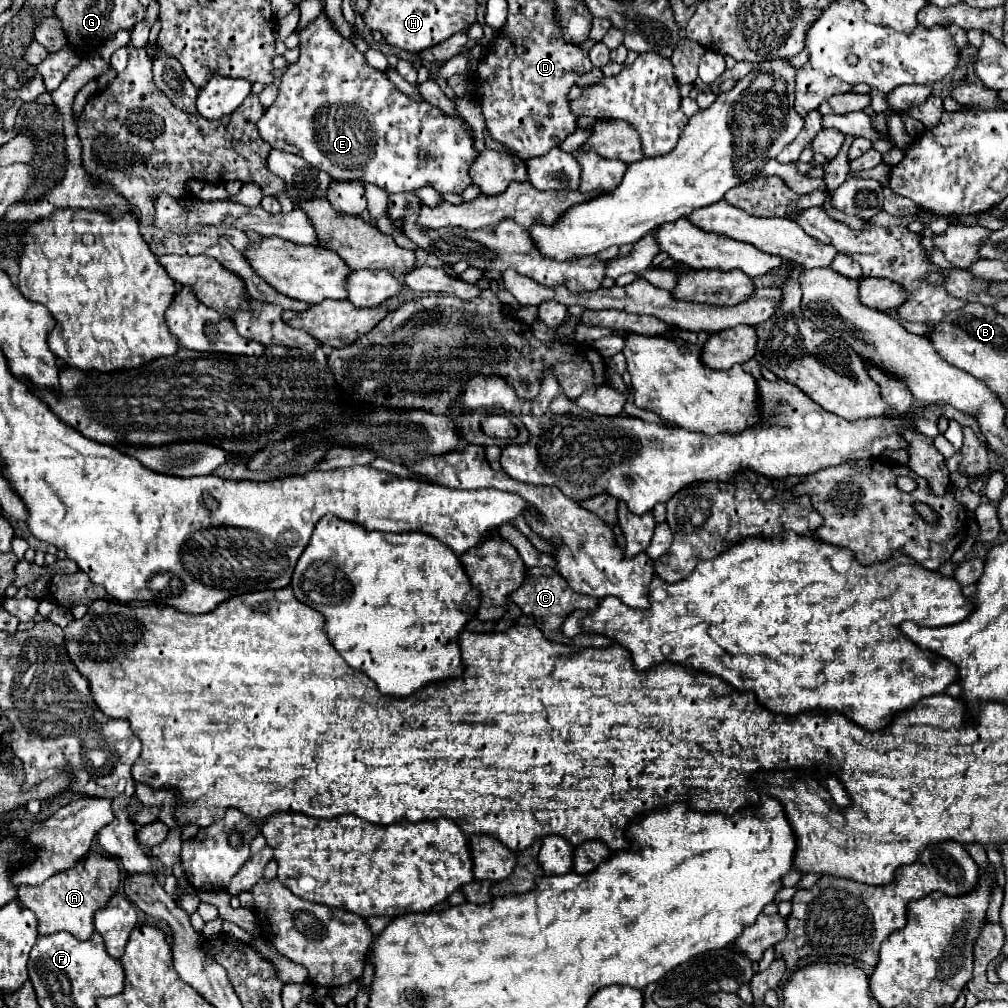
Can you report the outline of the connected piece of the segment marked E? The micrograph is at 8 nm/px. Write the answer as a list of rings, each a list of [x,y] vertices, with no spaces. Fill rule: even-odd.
[[[321,12],[319,18],[315,18],[313,22],[309,22],[305,28],[299,28],[299,60],[287,68],[287,72],[283,74],[281,78],[281,86],[279,86],[279,96],[277,100],[265,110],[265,114],[261,116],[261,120],[257,122],[257,130],[259,130],[259,136],[271,144],[271,148],[279,148],[283,152],[293,152],[301,158],[305,158],[311,166],[317,166],[321,170],[325,170],[333,180],[345,180],[345,182],[365,182],[365,184],[375,184],[383,190],[387,190],[389,194],[395,194],[395,192],[413,192],[417,188],[423,188],[423,186],[431,186],[435,188],[437,192],[455,192],[455,194],[461,194],[469,184],[471,184],[471,178],[469,178],[469,166],[473,164],[473,160],[477,158],[477,152],[473,148],[473,140],[467,132],[467,126],[461,124],[457,118],[451,118],[451,116],[445,116],[437,106],[421,100],[421,102],[415,102],[411,98],[407,98],[403,92],[399,92],[387,78],[385,72],[379,72],[375,68],[371,68],[367,62],[365,62],[365,56],[361,52],[355,50],[355,46],[345,40],[333,20]]]

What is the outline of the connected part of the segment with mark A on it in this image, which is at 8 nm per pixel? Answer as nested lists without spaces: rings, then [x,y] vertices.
[[[89,852],[87,858],[77,862],[77,866],[73,866],[65,872],[53,874],[41,886],[21,884],[19,892],[17,892],[17,900],[25,908],[35,912],[35,916],[39,920],[39,934],[47,936],[47,934],[65,930],[65,932],[71,932],[79,940],[87,940],[95,930],[93,928],[95,910],[101,910],[107,906],[109,898],[117,892],[119,882],[121,882],[119,864],[115,860],[103,858],[101,854]]]

